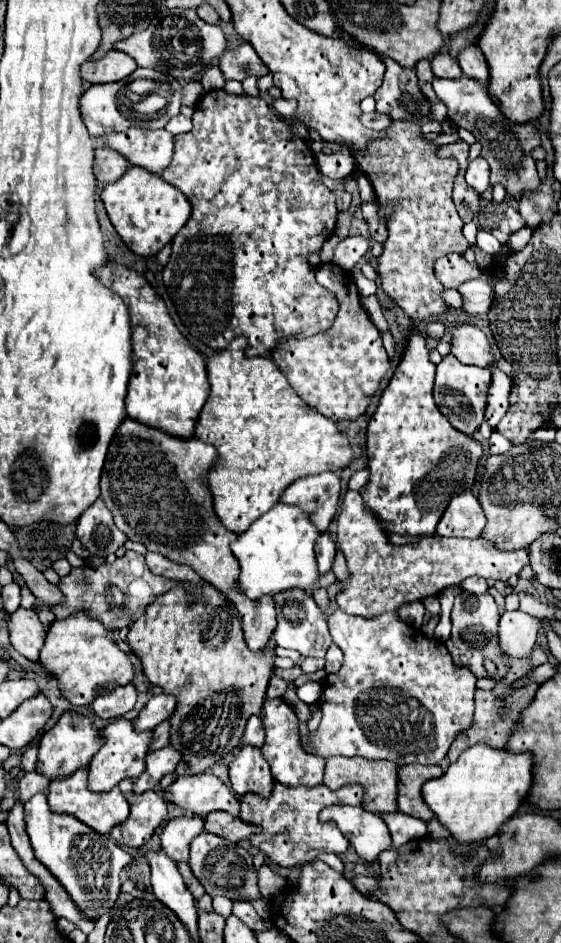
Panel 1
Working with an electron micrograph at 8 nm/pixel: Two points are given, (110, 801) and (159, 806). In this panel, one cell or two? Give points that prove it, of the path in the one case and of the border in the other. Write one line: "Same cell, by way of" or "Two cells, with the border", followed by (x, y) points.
Two cells, with the border (109, 835), (110, 830), (124, 822), (130, 813), (128, 801), (120, 792), (120, 788), (117, 787)

